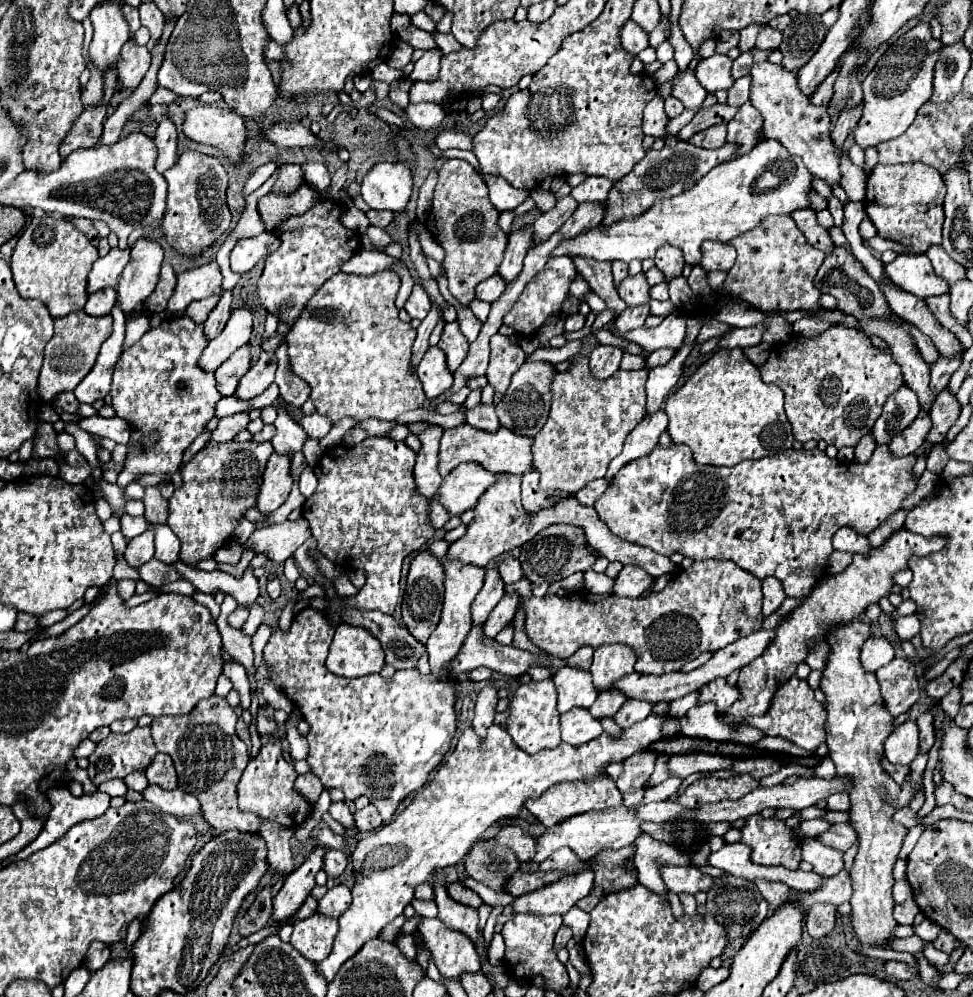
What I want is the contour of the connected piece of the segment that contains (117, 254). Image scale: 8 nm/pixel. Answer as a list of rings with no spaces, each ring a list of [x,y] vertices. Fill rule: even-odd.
[[[111,248],[107,256],[95,260],[91,272],[89,272],[89,294],[103,290],[103,288],[115,288],[119,282],[119,276],[125,268],[125,264],[129,264],[131,260],[131,248]]]

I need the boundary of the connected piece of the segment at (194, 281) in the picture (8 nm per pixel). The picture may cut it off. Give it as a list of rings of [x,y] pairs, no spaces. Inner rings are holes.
[[[209,260],[199,268],[181,272],[177,276],[177,286],[169,298],[167,312],[173,316],[181,316],[193,300],[203,300],[213,294],[221,294],[221,282],[223,276],[215,260]]]

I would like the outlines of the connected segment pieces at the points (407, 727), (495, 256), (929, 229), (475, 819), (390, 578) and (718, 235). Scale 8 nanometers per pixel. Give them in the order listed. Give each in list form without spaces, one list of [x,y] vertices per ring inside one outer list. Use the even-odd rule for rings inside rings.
[[[307,606],[295,614],[289,630],[277,628],[265,646],[265,666],[269,680],[285,692],[293,706],[301,710],[303,720],[309,724],[309,756],[307,762],[313,774],[325,788],[343,790],[347,800],[367,796],[377,806],[383,822],[389,822],[397,806],[407,794],[419,790],[429,772],[443,760],[451,746],[455,732],[455,690],[449,682],[433,680],[433,676],[421,676],[417,670],[399,670],[391,682],[379,674],[341,678],[327,670],[325,658],[333,640],[335,628],[327,620],[327,614]]]
[[[445,160],[439,168],[439,182],[425,226],[445,250],[443,268],[449,278],[449,292],[469,306],[475,286],[501,266],[509,236],[499,228],[499,210],[489,200],[485,180],[467,160]]]
[[[921,162],[881,166],[877,164],[867,180],[865,210],[875,224],[879,236],[901,240],[917,254],[923,254],[931,244],[941,244],[945,184],[941,174]]]
[[[667,706],[665,712],[649,714],[649,718],[633,724],[633,728],[621,730],[621,736],[617,736],[617,738],[611,738],[607,732],[603,732],[599,738],[585,742],[581,746],[569,746],[569,744],[561,742],[557,748],[551,748],[551,750],[545,748],[545,750],[539,750],[537,754],[527,754],[525,750],[517,748],[517,744],[513,744],[509,732],[507,732],[507,728],[501,724],[491,724],[485,738],[479,738],[473,732],[473,726],[465,728],[461,732],[453,752],[445,758],[445,762],[435,772],[435,778],[415,794],[411,804],[393,822],[381,826],[379,830],[375,830],[359,840],[359,844],[353,852],[353,868],[357,872],[355,886],[351,888],[353,902],[351,902],[349,910],[343,912],[343,916],[339,918],[339,932],[337,932],[331,954],[323,962],[317,964],[319,974],[323,974],[327,980],[331,980],[339,972],[339,968],[345,960],[355,956],[365,942],[369,942],[371,938],[377,938],[379,932],[389,922],[393,922],[399,914],[403,914],[403,908],[413,900],[413,892],[421,882],[427,882],[435,872],[445,870],[447,866],[459,864],[469,854],[473,844],[481,840],[485,830],[491,828],[499,818],[503,818],[503,816],[517,818],[519,812],[525,808],[523,804],[527,800],[543,796],[547,792],[547,788],[551,788],[555,784],[589,782],[589,780],[599,778],[601,774],[605,774],[605,768],[611,762],[627,760],[635,752],[647,750],[653,742],[665,738],[663,726],[669,720],[673,720],[673,718],[669,716],[669,706]]]
[[[383,436],[365,438],[355,446],[329,448],[313,468],[319,484],[303,504],[303,518],[307,518],[311,526],[311,534],[317,540],[317,550],[329,562],[343,568],[361,568],[365,572],[365,586],[359,590],[359,594],[351,596],[353,608],[393,614],[401,598],[399,574],[405,556],[415,550],[421,550],[435,534],[435,528],[429,518],[429,500],[421,500],[421,496],[417,496],[417,488],[413,488],[415,460],[417,452],[413,452],[405,442],[397,442],[393,438]]]
[[[761,140],[749,154],[739,156],[735,160],[729,160],[725,164],[719,164],[719,168],[713,168],[713,172],[705,174],[691,190],[687,190],[681,196],[675,198],[667,198],[667,200],[659,200],[653,204],[653,208],[649,208],[645,214],[641,214],[639,218],[629,218],[629,220],[621,220],[609,228],[593,228],[587,230],[583,234],[579,234],[575,240],[565,240],[561,242],[553,256],[589,256],[595,260],[623,260],[623,262],[631,262],[633,258],[637,260],[645,260],[645,258],[653,258],[655,252],[665,246],[677,246],[681,248],[685,262],[695,266],[701,260],[701,244],[705,240],[723,240],[723,242],[731,242],[733,238],[737,238],[739,234],[757,228],[757,224],[761,224],[761,220],[765,220],[765,216],[771,214],[781,214],[781,216],[791,216],[795,210],[801,208],[809,208],[809,194],[813,192],[813,184],[811,184],[813,176],[811,172],[801,164],[801,158],[795,158],[791,154],[787,154],[785,146],[777,140]],[[771,172],[773,176],[777,176],[777,184],[775,188],[769,190],[759,190],[757,188],[757,180],[765,174]]]

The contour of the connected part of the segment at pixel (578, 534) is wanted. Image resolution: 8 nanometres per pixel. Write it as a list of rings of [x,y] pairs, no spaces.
[[[553,524],[545,530],[541,530],[533,540],[529,540],[521,548],[521,568],[525,572],[525,578],[529,578],[533,584],[551,584],[561,578],[567,578],[575,572],[585,572],[595,564],[597,556],[589,552],[589,544],[585,540],[585,530],[577,528],[573,524]]]

